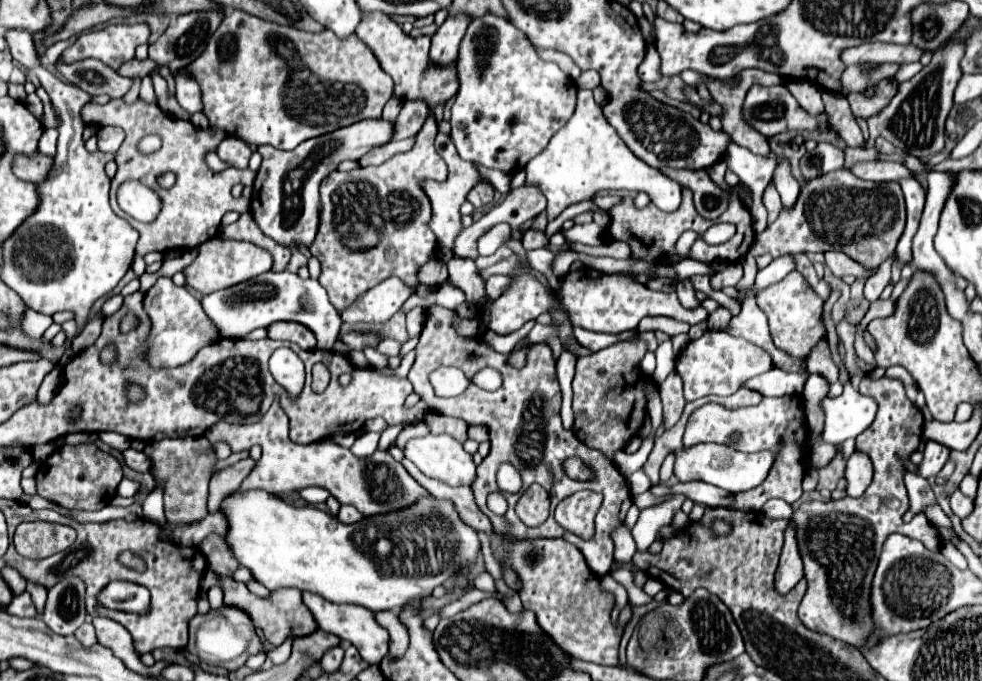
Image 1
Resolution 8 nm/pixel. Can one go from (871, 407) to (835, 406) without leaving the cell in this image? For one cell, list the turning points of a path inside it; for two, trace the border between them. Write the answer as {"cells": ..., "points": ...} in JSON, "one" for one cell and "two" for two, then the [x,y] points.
{"cells":"one","points":[[864,403],[836,407]]}

